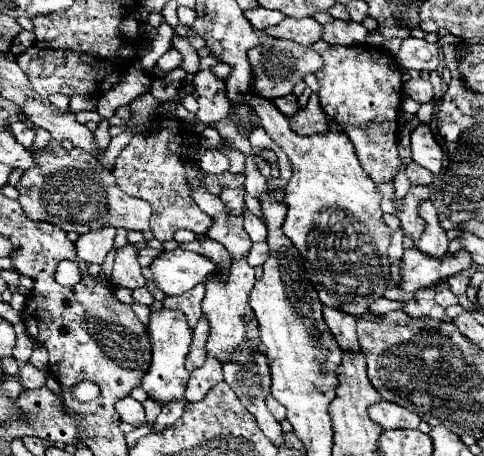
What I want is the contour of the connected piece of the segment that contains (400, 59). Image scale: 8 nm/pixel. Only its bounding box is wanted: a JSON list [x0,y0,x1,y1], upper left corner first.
[396,38,440,72]

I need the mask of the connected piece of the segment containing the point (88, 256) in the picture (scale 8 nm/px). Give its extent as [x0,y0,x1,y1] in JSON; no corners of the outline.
[76,226,116,264]

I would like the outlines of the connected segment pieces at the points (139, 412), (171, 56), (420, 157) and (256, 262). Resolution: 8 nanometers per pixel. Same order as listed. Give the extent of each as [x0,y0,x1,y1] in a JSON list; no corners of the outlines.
[[116,396,146,426],[152,48,182,78],[410,124,444,174],[246,242,270,266]]

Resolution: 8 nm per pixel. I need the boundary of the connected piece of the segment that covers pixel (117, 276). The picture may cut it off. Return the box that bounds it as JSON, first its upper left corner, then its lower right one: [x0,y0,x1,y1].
[112,242,146,288]

